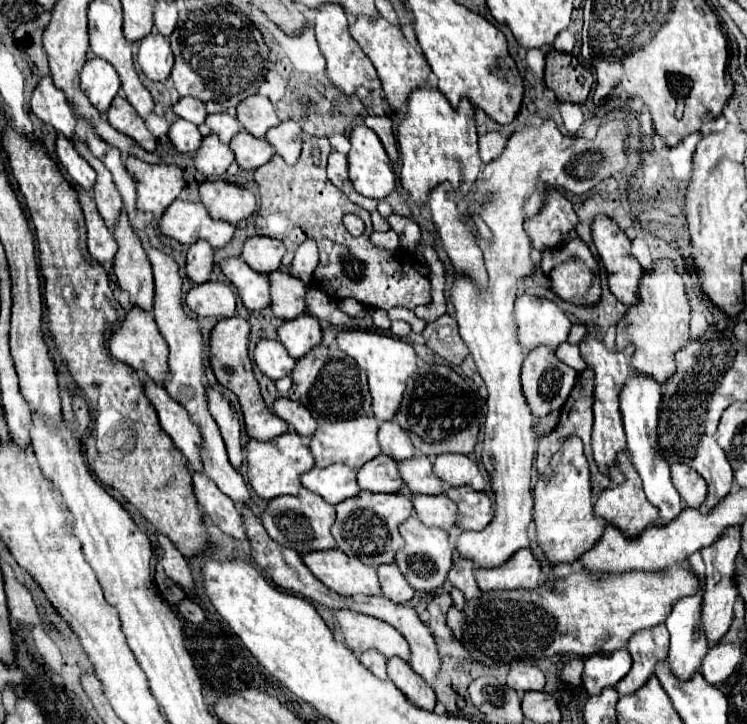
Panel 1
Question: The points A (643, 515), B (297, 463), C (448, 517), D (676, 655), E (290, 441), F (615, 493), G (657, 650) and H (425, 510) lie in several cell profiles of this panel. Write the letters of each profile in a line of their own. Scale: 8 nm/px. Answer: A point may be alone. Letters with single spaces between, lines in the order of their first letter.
A F
B E
C H
D
G

